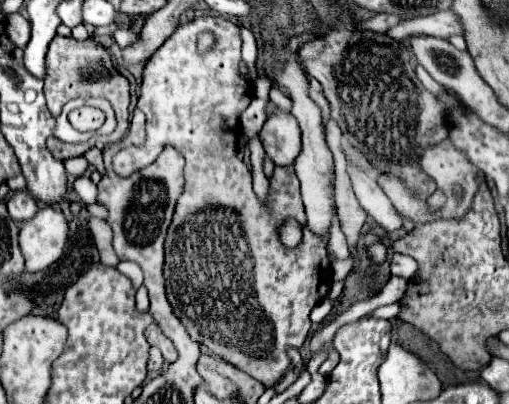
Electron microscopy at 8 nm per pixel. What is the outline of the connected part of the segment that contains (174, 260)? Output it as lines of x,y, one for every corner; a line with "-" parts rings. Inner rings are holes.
199,16
193,18
185,24
181,24
167,40
165,44
149,58
149,62
145,64
143,70
143,84
141,84
141,92
139,92
139,102
137,106
145,112
147,116
147,138
141,146
127,146
123,150
119,150
113,156
113,172
117,176
129,176
131,172
145,168
147,164
151,164
165,146
173,146
177,152
183,154
185,158
185,190
181,194
181,200
177,202
177,210
173,216
173,224
171,224
171,232
167,232
167,240
165,240
165,288
167,288
167,298
171,302
171,306
175,308
175,314
179,316
179,320
183,322
183,326
187,328
189,336
203,344
211,354
227,360
229,364
237,366
239,370
243,370
245,374
249,374
251,378
259,380
265,388
273,388
287,372
287,368
291,366
289,358
287,358
287,346
295,346
299,348
305,338
307,332
311,328
311,320
309,314
315,308
315,304
319,304
323,298
327,298
327,292
331,288
331,268
329,268
329,260
327,256
323,256
323,244
319,244
319,240
315,240
315,234
307,228
307,220
305,220
305,212
301,206
301,194
299,194
299,180
295,176
295,170
291,166
279,168
279,172
273,172
271,178
271,194
269,194
269,202
267,206
263,206
253,188
251,188
251,170
245,166
245,162
241,158
237,158
237,132
239,132
239,114
249,106
251,102
251,86
239,76
237,66
241,60
241,40
239,40
239,28
231,28
231,21
223,18
223,16
-
203,32
211,32
215,36
215,44
207,54
199,54
197,50
197,38
-
287,218
297,220
303,226
303,240
297,248
287,248
281,238
279,238
279,226
283,226
283,222

